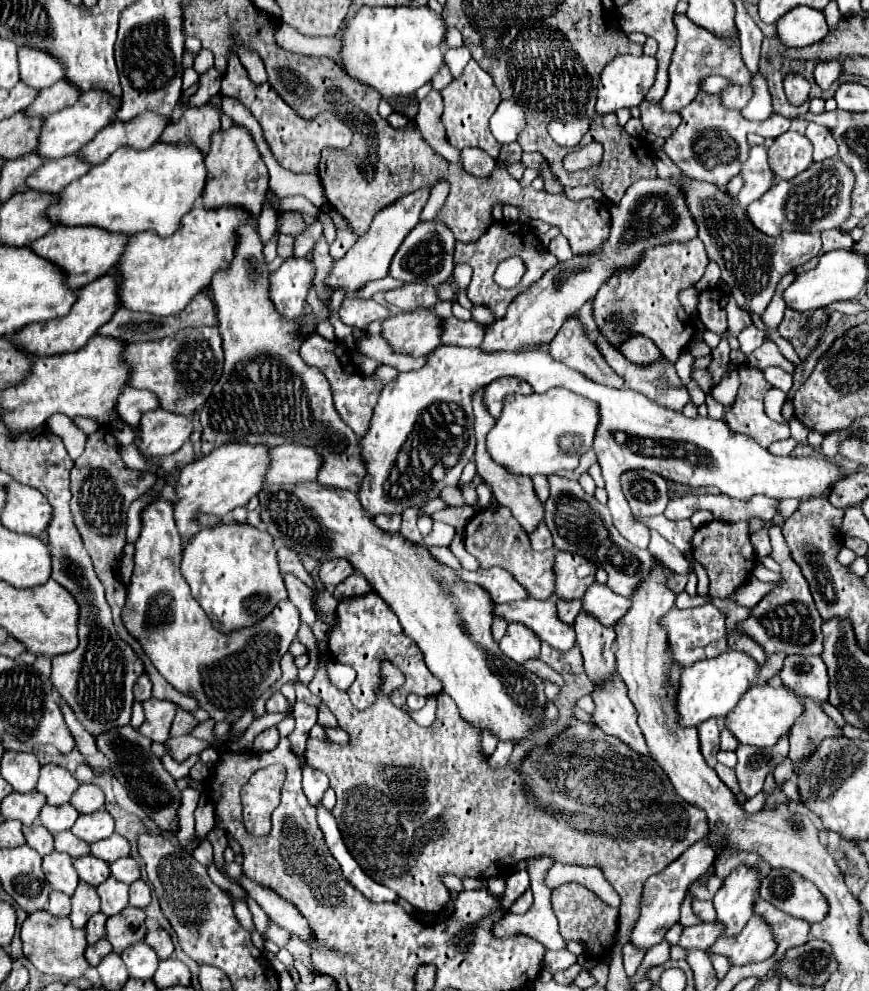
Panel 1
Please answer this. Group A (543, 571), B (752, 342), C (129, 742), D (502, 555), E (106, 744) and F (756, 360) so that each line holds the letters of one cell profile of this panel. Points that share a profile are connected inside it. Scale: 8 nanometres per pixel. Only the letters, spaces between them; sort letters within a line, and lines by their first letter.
A D
B
C E
F

